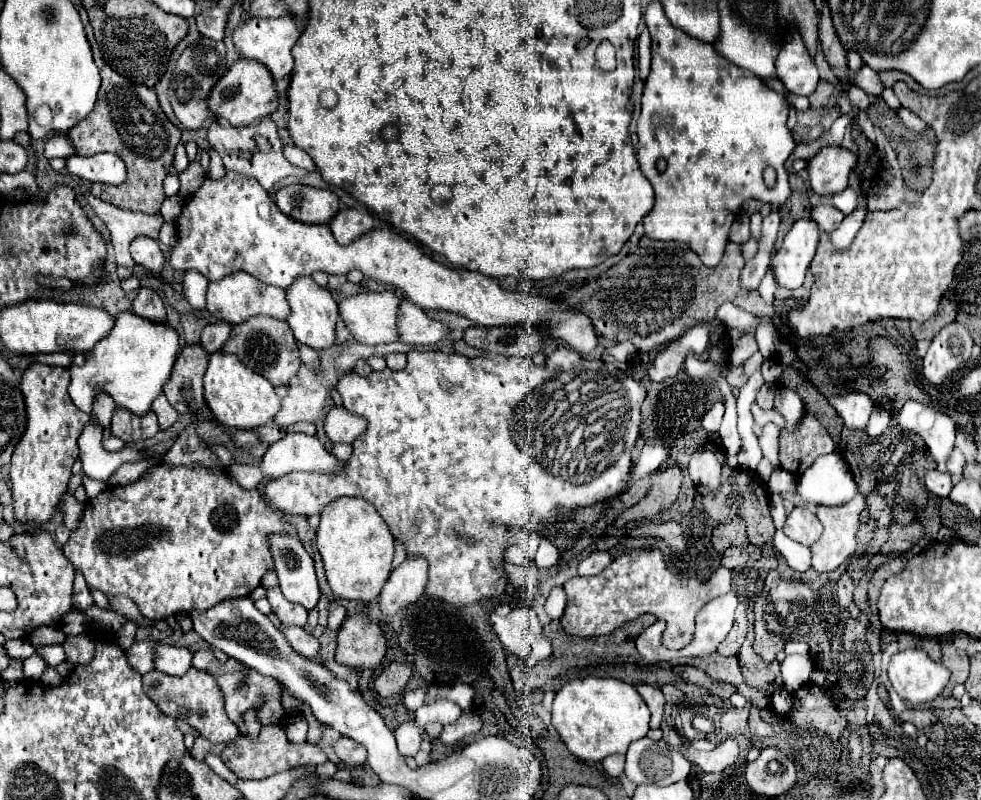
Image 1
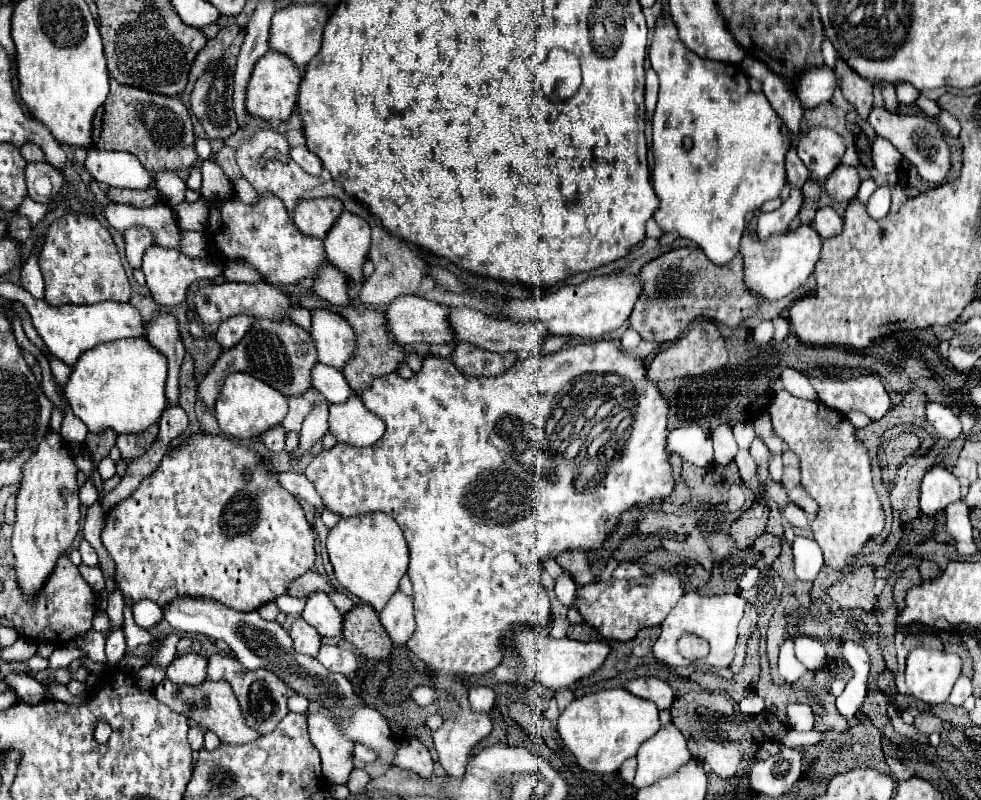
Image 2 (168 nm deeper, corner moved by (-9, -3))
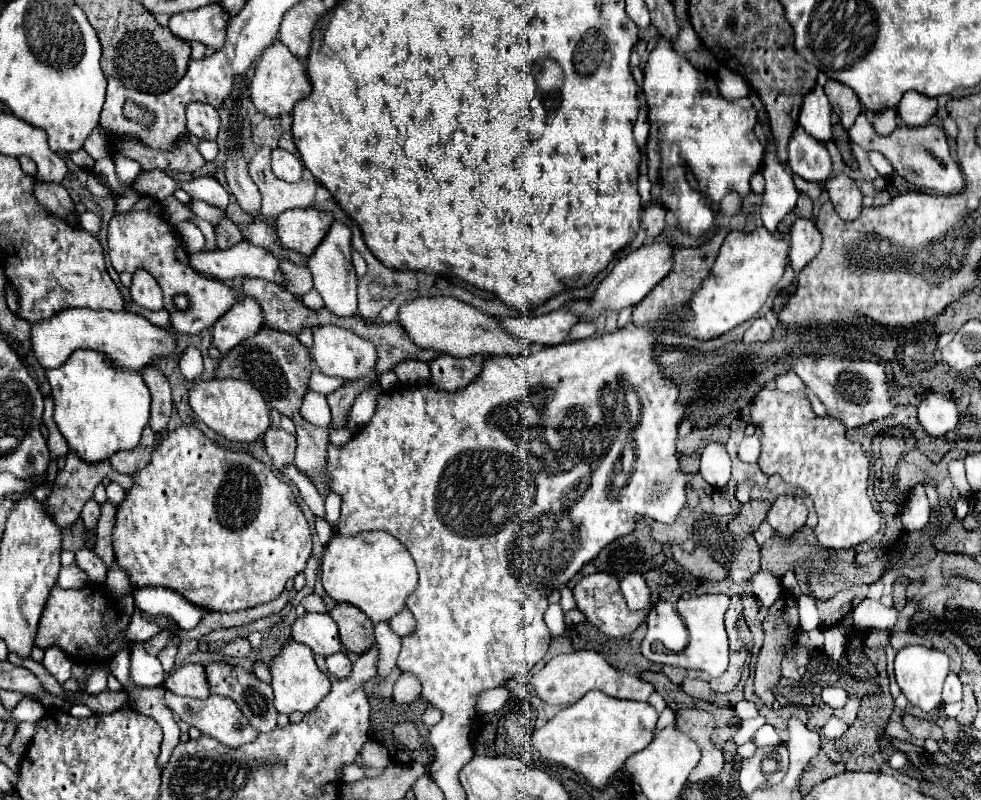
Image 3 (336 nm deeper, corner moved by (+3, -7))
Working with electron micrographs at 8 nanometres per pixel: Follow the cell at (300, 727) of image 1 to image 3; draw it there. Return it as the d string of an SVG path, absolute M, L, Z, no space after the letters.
M288 639L280 651L276 653L276 657L268 663L270 675L272 675L272 689L274 689L274 705L280 713L292 713L292 711L300 711L300 713L308 713L312 711L330 691L330 679L326 677L326 673L322 673L316 663L314 663L314 653L312 649L308 649L308 645L298 643L294 639Z

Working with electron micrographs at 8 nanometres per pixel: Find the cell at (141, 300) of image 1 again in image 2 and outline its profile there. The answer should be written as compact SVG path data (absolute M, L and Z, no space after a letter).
M156 315L146 327L146 339L168 359L168 379L166 379L166 399L168 403L178 403L180 397L180 365L184 359L184 345L180 341L178 323L172 315Z

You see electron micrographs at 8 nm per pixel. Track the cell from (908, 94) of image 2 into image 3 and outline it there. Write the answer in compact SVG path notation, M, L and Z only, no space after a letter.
M918 91L906 93L898 103L898 115L904 119L906 125L924 125L936 113L936 99L920 95Z

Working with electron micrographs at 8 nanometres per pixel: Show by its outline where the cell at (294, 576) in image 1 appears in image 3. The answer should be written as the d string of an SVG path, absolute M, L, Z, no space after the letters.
M304 613L292 623L292 637L306 643L316 655L332 655L342 649L338 627L328 613Z

